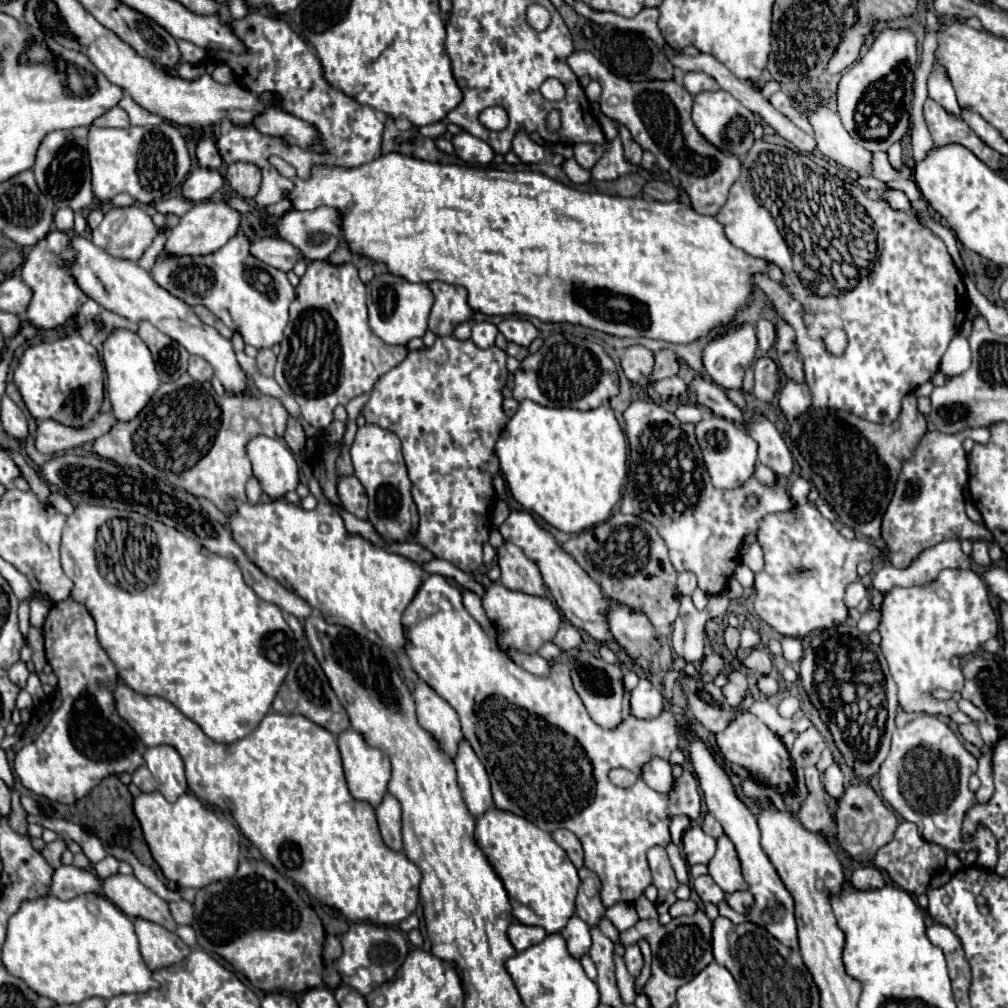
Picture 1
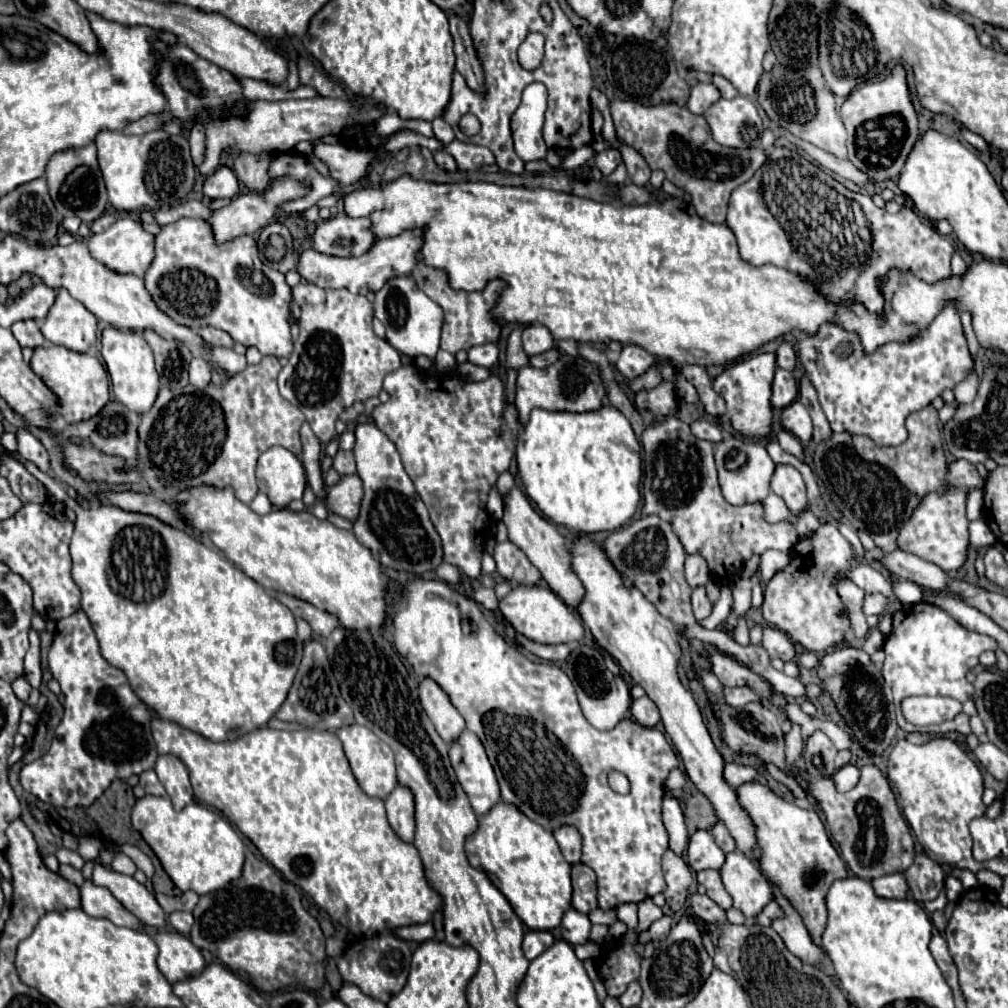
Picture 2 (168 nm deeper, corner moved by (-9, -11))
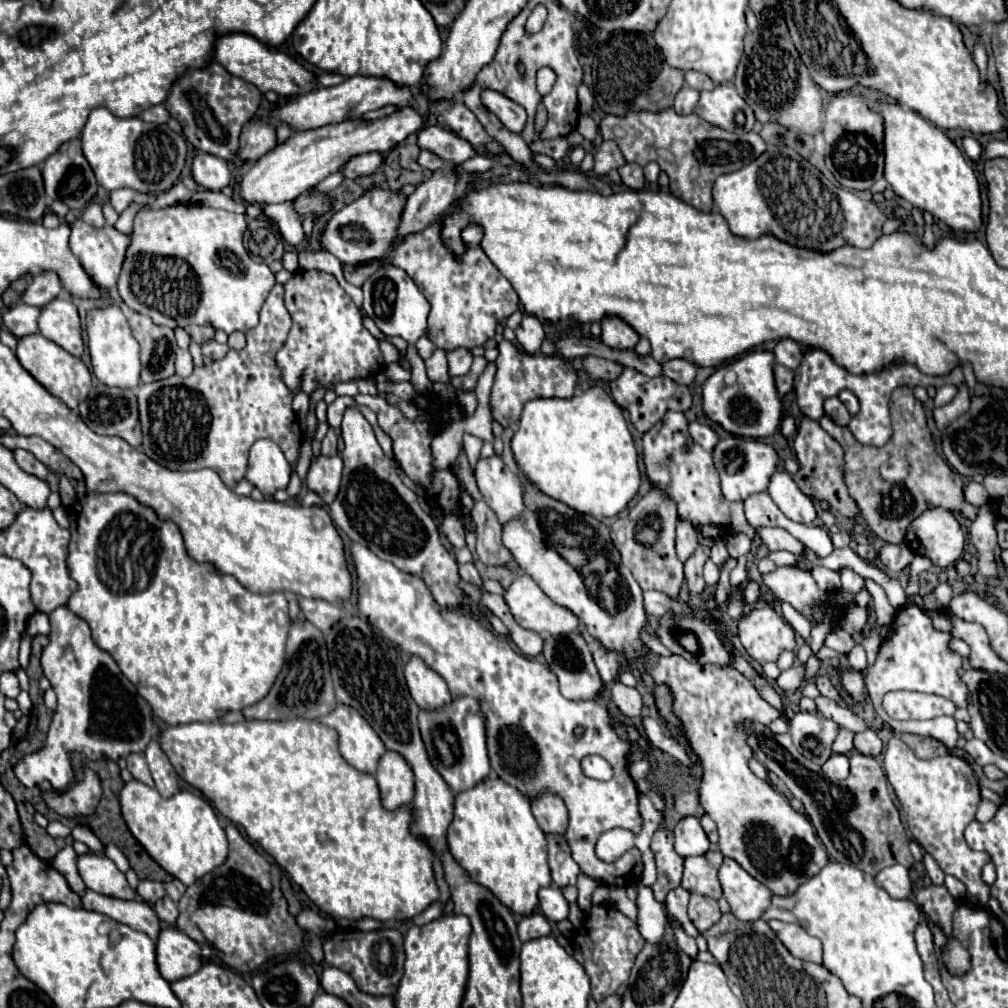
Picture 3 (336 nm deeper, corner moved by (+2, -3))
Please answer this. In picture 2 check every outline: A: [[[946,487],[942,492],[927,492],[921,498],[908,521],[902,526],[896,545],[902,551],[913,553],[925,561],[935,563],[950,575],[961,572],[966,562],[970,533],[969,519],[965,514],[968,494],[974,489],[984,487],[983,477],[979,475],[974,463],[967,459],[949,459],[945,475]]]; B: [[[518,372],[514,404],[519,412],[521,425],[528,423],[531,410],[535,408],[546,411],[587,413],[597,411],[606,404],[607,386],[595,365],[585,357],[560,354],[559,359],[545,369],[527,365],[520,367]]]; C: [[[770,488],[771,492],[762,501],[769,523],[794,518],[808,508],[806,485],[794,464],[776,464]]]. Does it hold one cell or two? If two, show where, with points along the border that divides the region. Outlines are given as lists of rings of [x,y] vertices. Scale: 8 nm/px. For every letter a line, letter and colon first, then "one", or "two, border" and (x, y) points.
A: one
B: one
C: two, border (771, 492), (776, 493), (782, 499), (792, 516)

